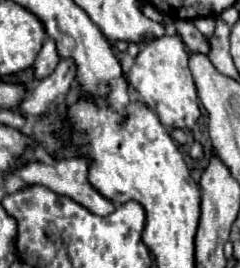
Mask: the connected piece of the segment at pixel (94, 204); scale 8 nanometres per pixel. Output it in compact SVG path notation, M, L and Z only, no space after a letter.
M74 157L74 159L60 159L60 161L54 161L54 163L30 163L30 165L24 165L22 169L18 169L16 173L28 183L28 185L44 185L52 191L56 191L58 195L64 195L64 197L70 197L74 199L76 203L80 203L82 207L86 207L88 211L92 211L94 215L110 215L116 207L112 205L110 199L106 199L104 195L100 195L88 181L88 171L90 171L90 165L92 161L86 159L86 157Z

